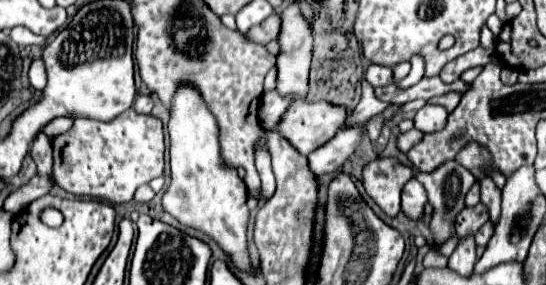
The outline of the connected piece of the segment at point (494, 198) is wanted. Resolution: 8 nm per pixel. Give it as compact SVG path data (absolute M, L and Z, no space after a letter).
M482 178L480 186L482 186L480 202L484 202L484 206L488 208L490 220L496 226L496 222L500 220L500 188L490 178Z

